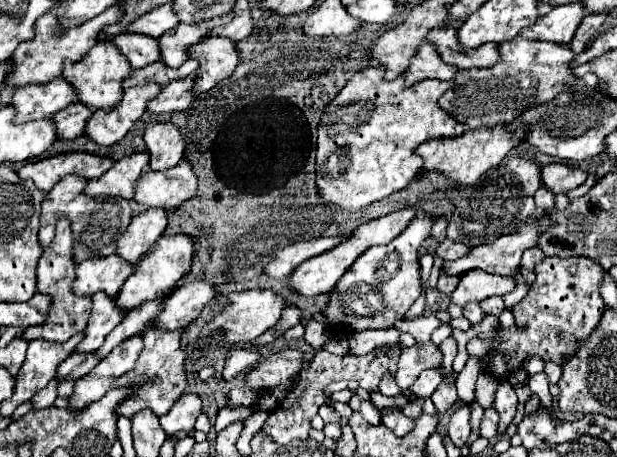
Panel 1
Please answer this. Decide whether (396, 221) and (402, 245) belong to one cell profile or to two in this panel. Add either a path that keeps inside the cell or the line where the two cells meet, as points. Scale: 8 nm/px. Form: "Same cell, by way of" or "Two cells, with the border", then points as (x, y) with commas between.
Two cells, with the border (352, 266), (353, 262), (363, 252), (369, 250), (369, 248), (376, 245), (387, 245), (391, 240), (397, 238), (420, 213)

